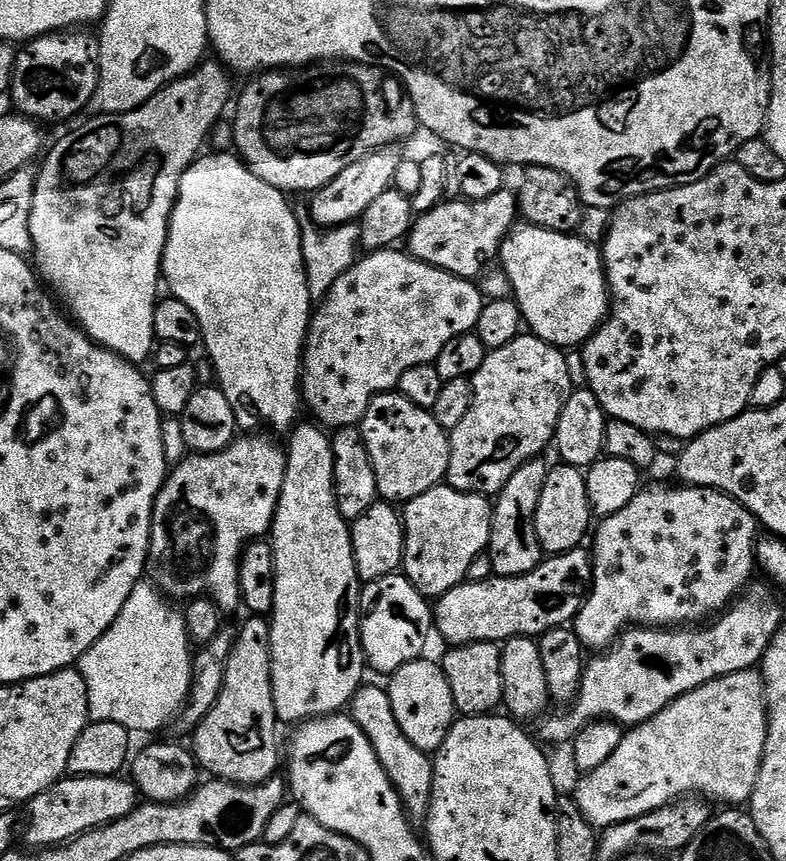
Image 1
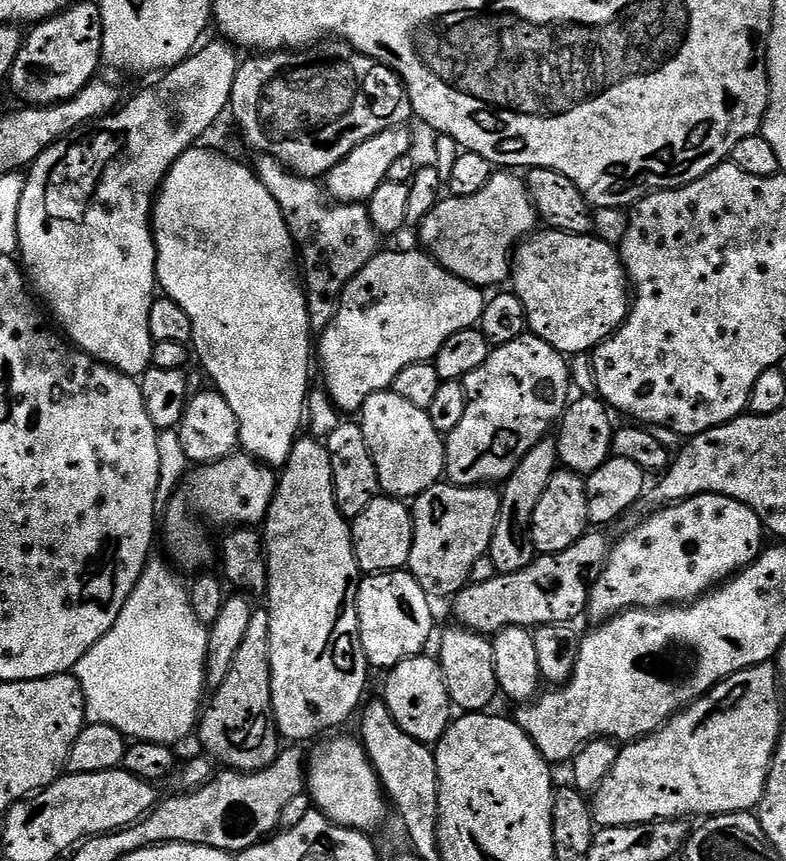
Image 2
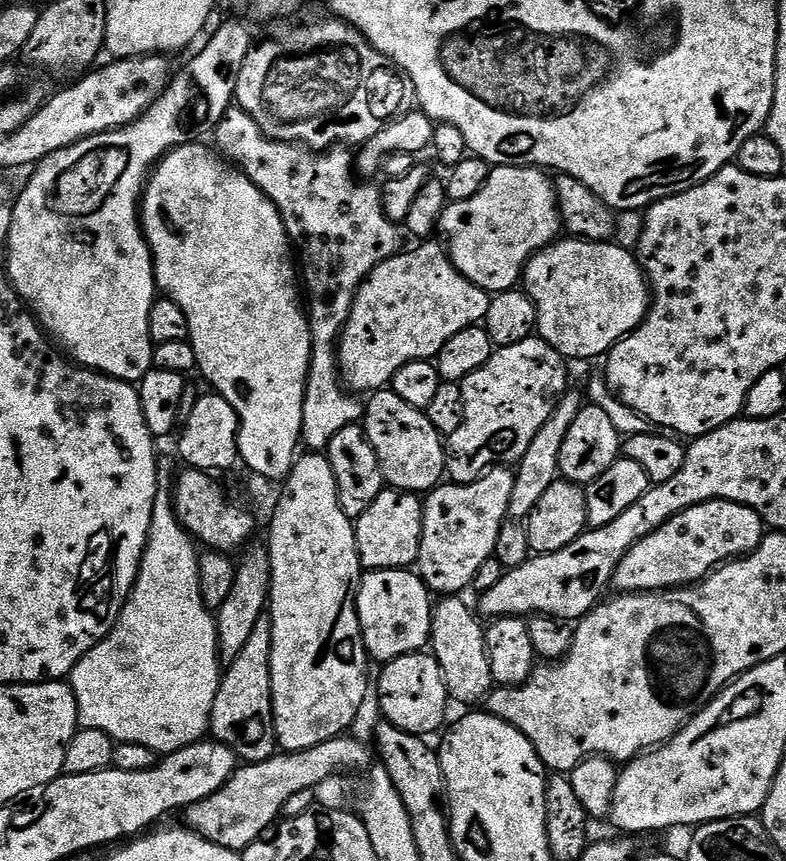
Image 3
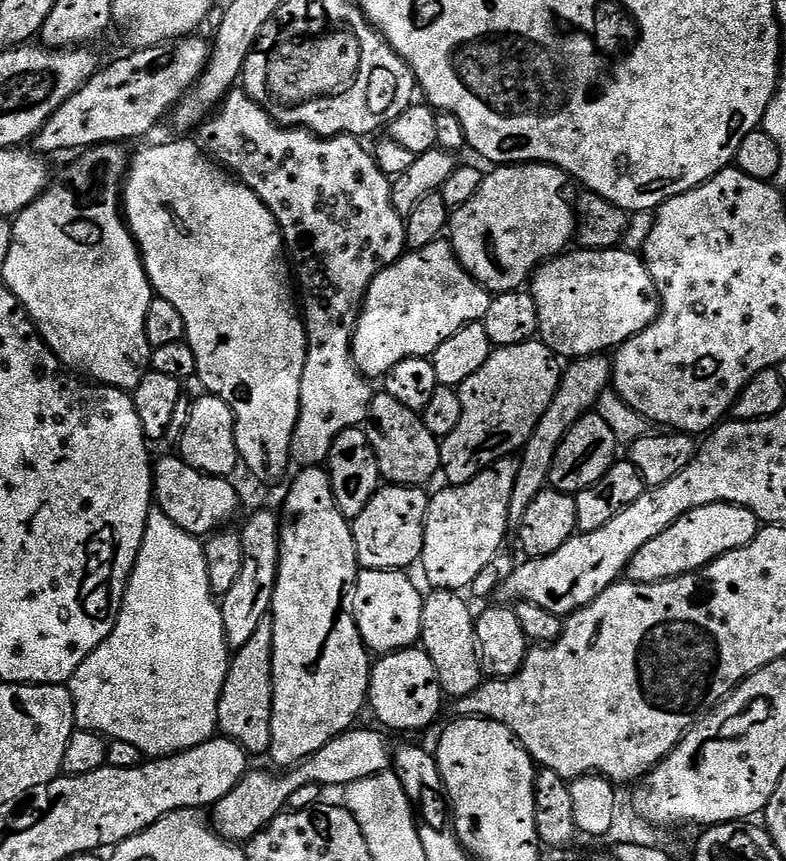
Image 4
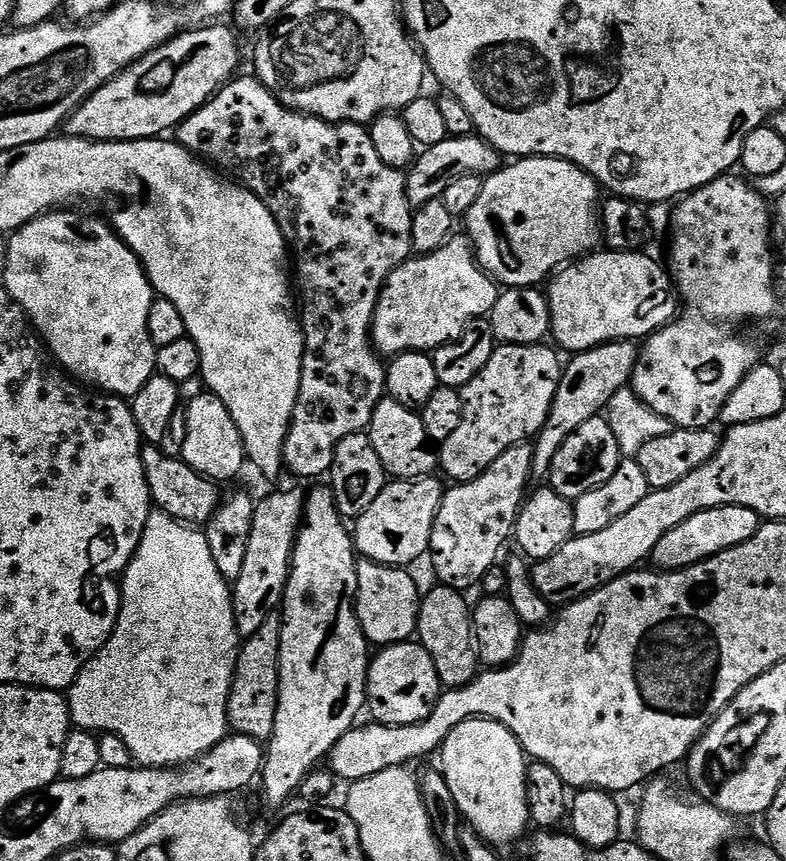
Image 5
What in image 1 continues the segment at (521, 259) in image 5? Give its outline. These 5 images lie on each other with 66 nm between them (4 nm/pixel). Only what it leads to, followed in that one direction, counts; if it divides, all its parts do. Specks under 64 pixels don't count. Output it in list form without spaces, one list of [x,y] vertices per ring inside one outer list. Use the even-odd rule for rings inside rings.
[[[505,190],[485,200],[445,199],[437,208],[419,213],[415,217],[411,232],[406,237],[407,251],[415,260],[421,260],[435,268],[446,270],[450,274],[460,276],[463,280],[475,281],[483,277],[486,272],[484,267],[491,260],[493,262],[499,257],[503,240],[518,220],[518,200],[513,193],[511,196],[510,192]]]

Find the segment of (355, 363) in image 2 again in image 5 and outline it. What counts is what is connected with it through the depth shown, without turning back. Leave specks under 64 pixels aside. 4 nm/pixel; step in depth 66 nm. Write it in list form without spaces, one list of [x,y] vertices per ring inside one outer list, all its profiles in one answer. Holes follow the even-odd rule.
[[[464,234],[453,235],[438,250],[409,258],[392,271],[378,298],[372,343],[377,353],[388,358],[401,352],[431,353],[457,340],[469,324],[485,319],[500,293],[496,281],[476,263],[472,241]]]

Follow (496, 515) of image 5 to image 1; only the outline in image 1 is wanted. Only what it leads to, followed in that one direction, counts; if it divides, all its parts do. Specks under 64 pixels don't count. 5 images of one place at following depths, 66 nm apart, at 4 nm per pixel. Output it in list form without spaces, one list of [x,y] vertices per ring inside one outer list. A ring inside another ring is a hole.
[[[447,482],[437,484],[436,487],[426,490],[426,494],[418,494],[418,498],[409,500],[403,505],[404,562],[402,572],[425,598],[445,596],[450,590],[454,590],[454,586],[468,580],[470,562],[474,562],[474,558],[485,555],[490,542],[493,507],[493,501],[489,497],[480,496],[476,492],[463,492],[450,487]]]

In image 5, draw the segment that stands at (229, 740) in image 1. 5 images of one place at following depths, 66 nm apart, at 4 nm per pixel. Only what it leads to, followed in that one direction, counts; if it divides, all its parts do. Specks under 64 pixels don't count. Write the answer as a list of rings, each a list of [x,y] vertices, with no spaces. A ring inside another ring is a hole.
[[[273,614],[262,622],[254,635],[241,643],[240,656],[236,660],[236,673],[228,699],[228,727],[235,735],[249,736],[266,742],[274,730],[274,714],[278,710],[280,689],[280,625],[279,615]]]

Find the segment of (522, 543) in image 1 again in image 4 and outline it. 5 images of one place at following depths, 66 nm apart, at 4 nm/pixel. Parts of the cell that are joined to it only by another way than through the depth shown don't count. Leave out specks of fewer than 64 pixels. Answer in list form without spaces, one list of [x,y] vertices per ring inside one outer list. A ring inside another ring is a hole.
[[[607,355],[586,356],[580,359],[573,359],[571,363],[563,369],[560,377],[560,385],[538,426],[530,434],[530,438],[524,443],[522,451],[519,453],[520,473],[514,486],[514,494],[510,498],[510,514],[508,515],[509,529],[519,529],[522,518],[526,510],[530,510],[530,502],[538,498],[548,487],[548,475],[554,462],[554,454],[566,438],[570,426],[578,422],[587,412],[593,411],[597,407],[600,395],[606,391],[612,382],[612,360]]]

